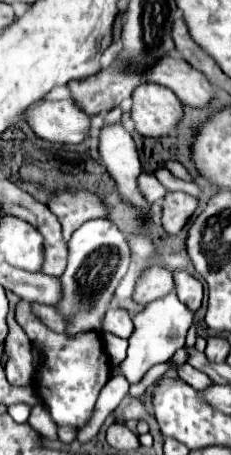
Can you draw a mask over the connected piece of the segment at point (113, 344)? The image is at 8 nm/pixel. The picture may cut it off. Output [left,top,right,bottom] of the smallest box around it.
[103,335,127,365]

